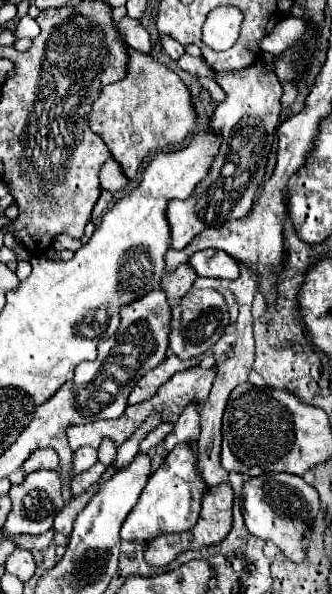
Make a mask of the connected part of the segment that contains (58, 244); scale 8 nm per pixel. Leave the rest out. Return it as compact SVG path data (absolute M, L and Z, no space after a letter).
M60 235L60 237L56 237L54 243L52 243L52 249L54 249L54 251L64 251L64 249L76 251L78 247L82 247L82 241L76 241L76 239L68 237L68 235Z

